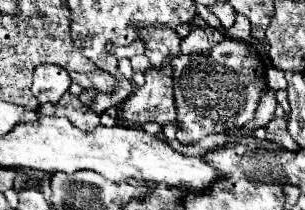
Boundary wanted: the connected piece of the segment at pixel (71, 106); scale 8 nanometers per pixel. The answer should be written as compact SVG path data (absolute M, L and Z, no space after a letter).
M64 92L58 104L42 104L38 114L40 116L64 116L80 130L92 130L100 124L100 116L96 112L90 112L90 108L86 108L78 100L78 96L70 92Z

